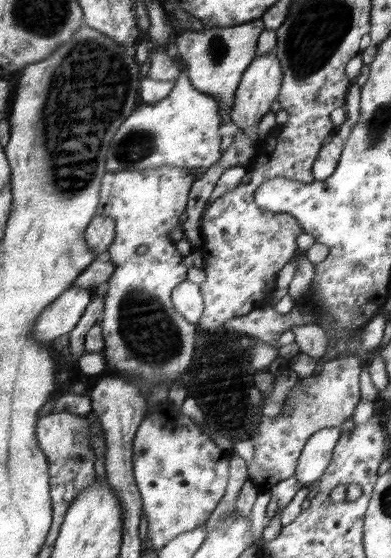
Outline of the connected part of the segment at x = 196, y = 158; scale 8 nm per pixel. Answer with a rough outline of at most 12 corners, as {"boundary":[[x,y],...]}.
{"boundary":[[181,71],[121,124],[107,172],[222,159],[220,103]]}

